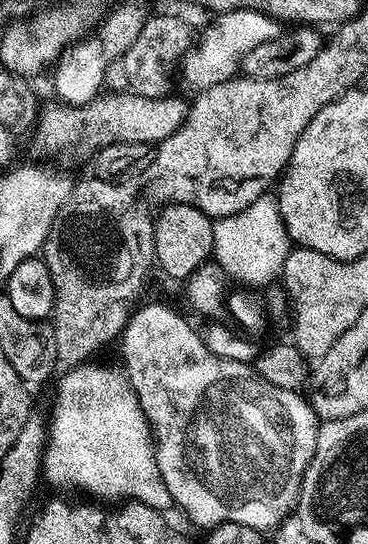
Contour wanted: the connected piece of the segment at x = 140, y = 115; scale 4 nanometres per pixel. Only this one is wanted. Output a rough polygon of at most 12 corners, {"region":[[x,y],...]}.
{"region":[[107,91],[37,113],[34,144],[89,161],[116,142],[160,142],[189,111],[178,94]]}

